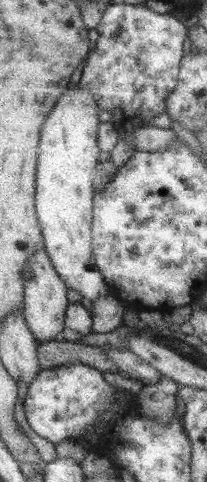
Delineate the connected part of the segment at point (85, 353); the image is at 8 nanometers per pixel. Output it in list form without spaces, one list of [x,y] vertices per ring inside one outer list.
[[[47,341],[41,342],[36,348],[38,367],[40,370],[59,368],[59,366],[81,363],[97,371],[117,374],[118,368],[103,355],[96,346],[83,342]]]

